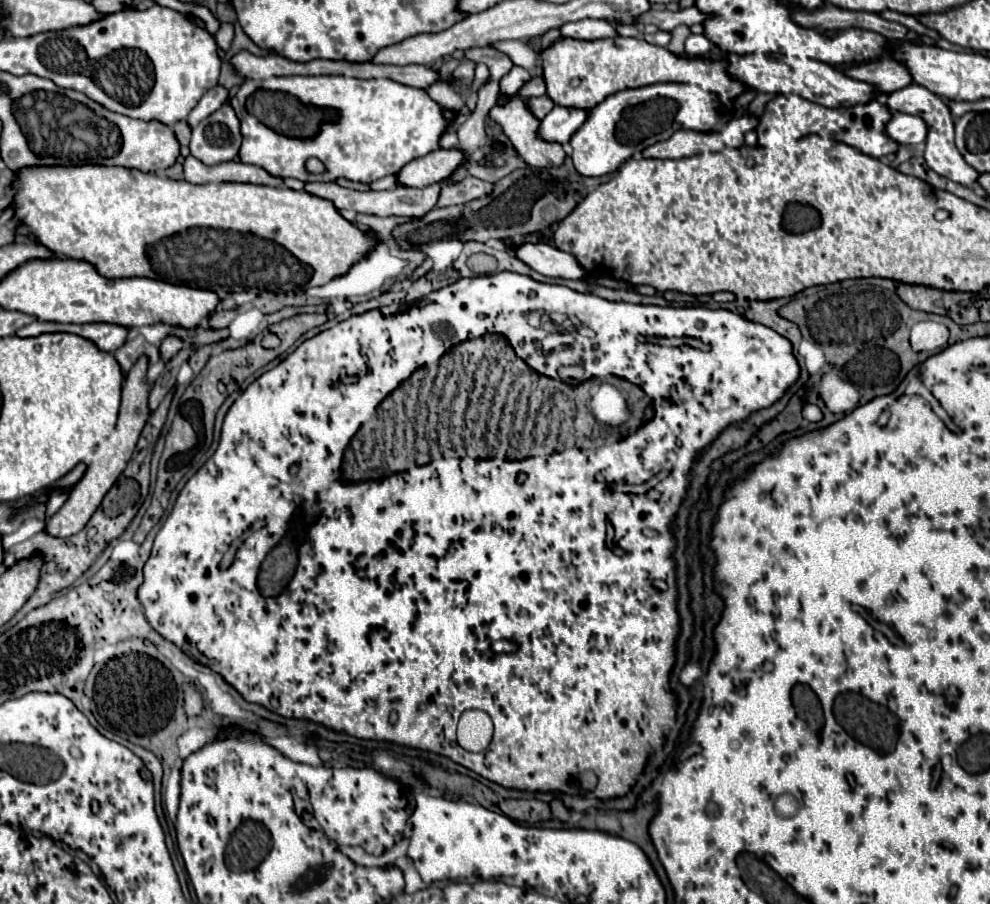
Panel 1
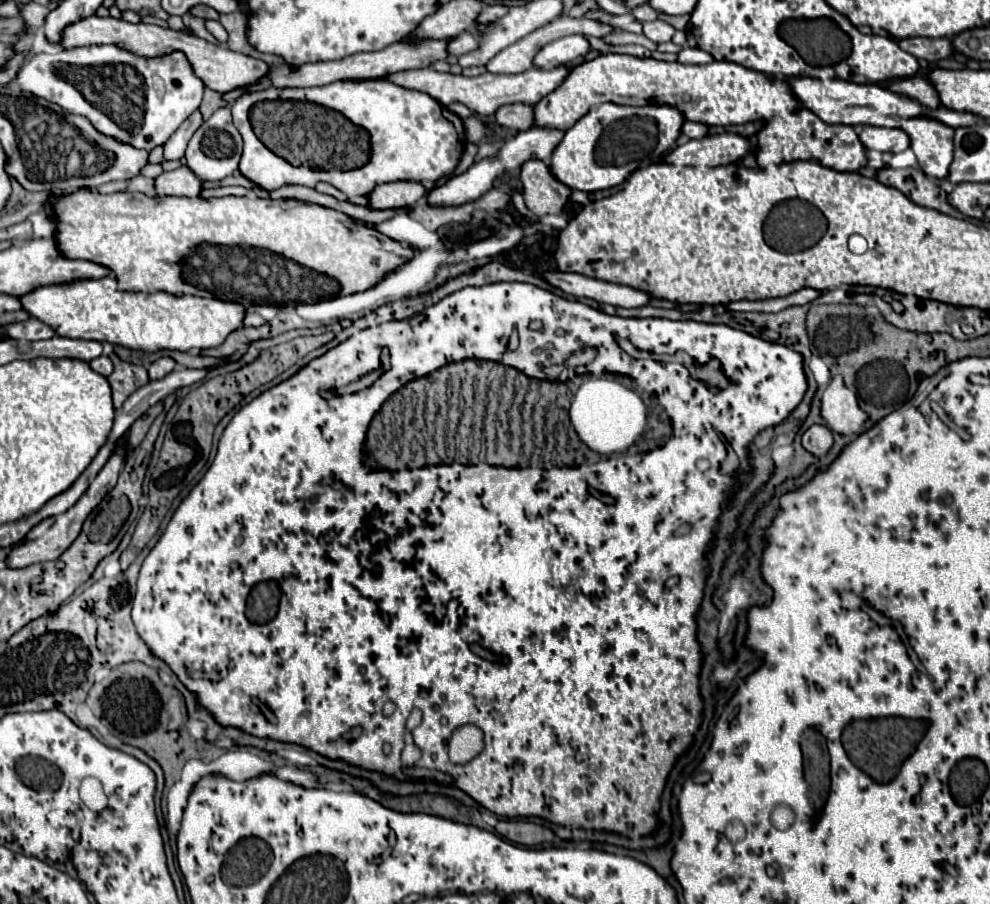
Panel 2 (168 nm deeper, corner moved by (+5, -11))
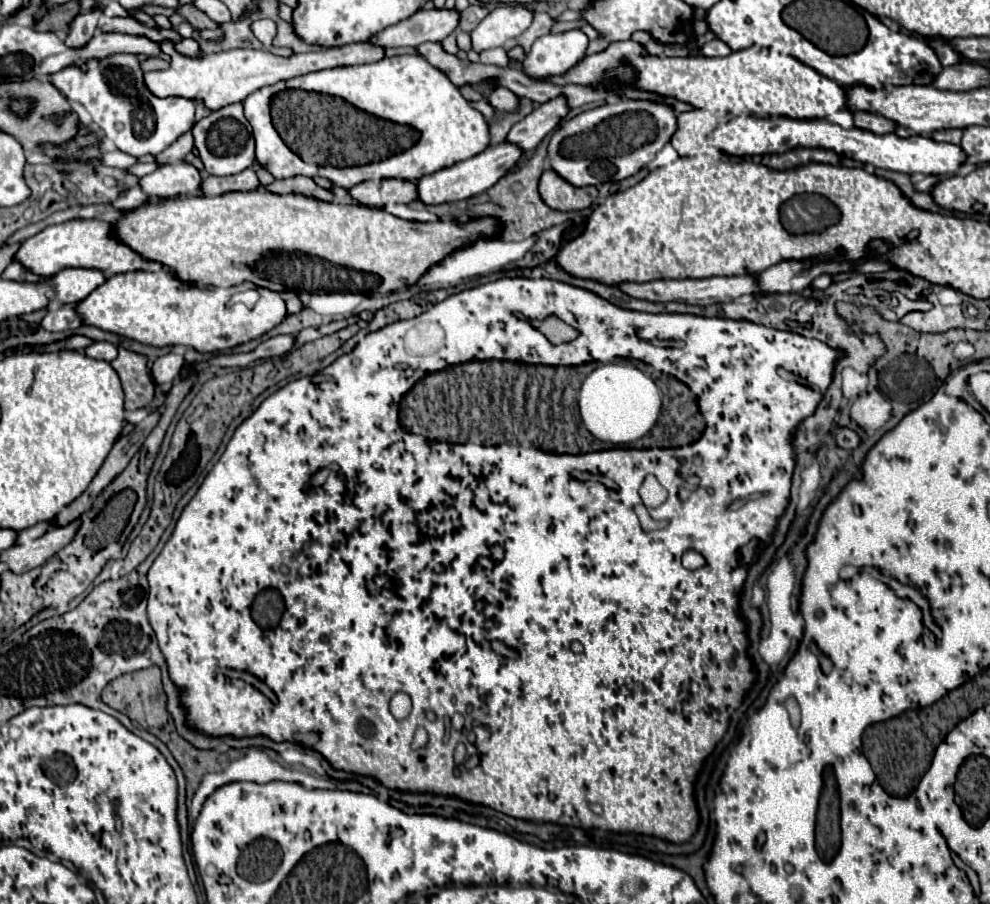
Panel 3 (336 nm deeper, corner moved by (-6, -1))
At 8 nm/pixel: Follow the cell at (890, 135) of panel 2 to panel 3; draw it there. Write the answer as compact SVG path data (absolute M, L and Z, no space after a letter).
M852 112L854 116L854 126L862 128L862 130L870 130L874 134L886 134L886 132L894 132L896 122L880 116L880 114L872 114L872 112Z

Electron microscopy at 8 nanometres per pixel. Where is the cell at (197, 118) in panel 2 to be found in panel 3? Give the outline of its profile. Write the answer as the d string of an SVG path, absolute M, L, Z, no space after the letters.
M188 132L186 136L180 136L170 148L166 148L164 152L160 152L156 156L156 164L158 166L166 166L166 164L174 164L174 162L182 162L184 156L192 150L194 146L194 140L192 140L192 134Z

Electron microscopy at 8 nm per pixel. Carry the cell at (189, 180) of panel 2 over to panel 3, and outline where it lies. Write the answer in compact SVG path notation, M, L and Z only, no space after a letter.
M186 162L168 164L140 178L140 188L148 200L168 200L176 196L194 194L200 188L200 174Z

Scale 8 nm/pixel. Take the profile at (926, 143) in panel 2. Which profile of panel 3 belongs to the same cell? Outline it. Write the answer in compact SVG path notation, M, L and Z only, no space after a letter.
M938 130L932 134L934 140L938 142L952 142L952 144L960 144L962 138L962 130Z

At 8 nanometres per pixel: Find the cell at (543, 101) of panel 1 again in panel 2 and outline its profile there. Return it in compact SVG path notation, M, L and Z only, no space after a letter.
M511 104L511 106L501 106L495 114L497 122L515 128L515 130L529 130L535 126L535 116L533 116L533 106L529 104Z

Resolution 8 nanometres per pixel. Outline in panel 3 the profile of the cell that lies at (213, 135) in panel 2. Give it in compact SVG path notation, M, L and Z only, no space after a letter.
M230 104L198 120L192 126L192 136L194 136L194 146L200 154L200 160L204 162L206 172L212 176L232 176L246 168L252 168L252 164L256 162L252 128L244 118L242 104Z

